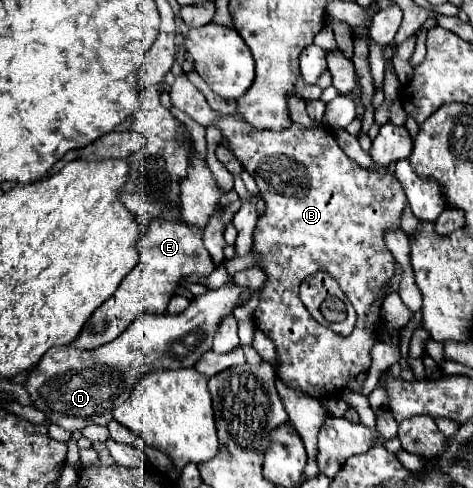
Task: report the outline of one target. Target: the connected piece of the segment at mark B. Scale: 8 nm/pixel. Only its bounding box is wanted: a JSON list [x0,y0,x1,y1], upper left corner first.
[171,75,407,399]

